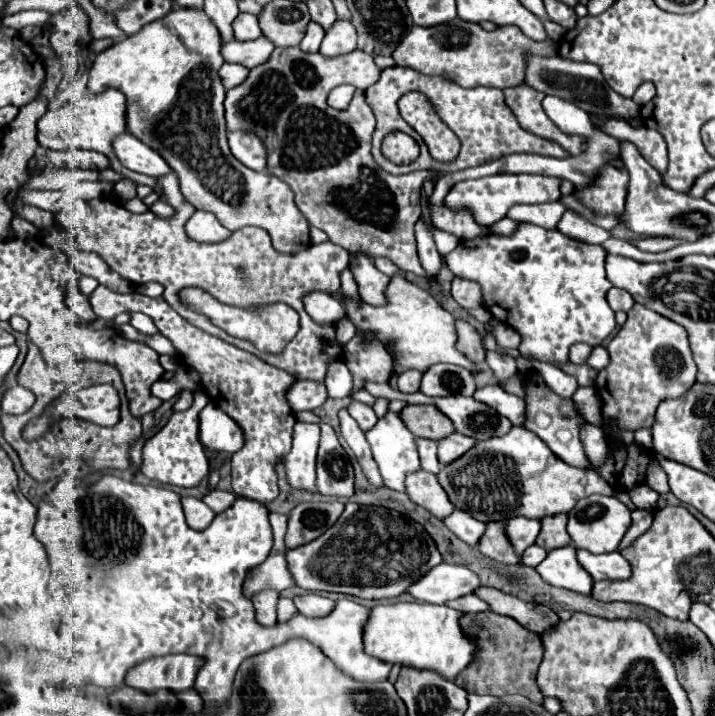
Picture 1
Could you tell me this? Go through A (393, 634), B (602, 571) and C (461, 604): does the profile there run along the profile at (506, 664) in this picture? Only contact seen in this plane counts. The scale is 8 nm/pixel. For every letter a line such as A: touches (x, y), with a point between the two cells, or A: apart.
A: touches (467, 642)
B: apart
C: touches (474, 612)

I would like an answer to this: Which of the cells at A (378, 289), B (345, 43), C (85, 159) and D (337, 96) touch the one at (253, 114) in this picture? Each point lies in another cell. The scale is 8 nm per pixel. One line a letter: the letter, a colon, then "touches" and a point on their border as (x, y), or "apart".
A: touches (364, 253)
B: touches (336, 55)
C: apart
D: touches (337, 87)

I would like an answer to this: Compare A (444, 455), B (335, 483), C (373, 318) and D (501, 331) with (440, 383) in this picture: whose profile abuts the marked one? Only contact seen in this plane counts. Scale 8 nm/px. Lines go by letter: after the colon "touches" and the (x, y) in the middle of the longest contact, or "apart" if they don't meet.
A: apart
B: apart
C: touches (451, 363)
D: apart

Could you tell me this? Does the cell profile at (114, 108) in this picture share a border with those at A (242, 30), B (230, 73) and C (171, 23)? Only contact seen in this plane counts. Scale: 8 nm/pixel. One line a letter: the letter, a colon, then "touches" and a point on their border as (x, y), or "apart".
A: apart
B: apart
C: touches (125, 100)

